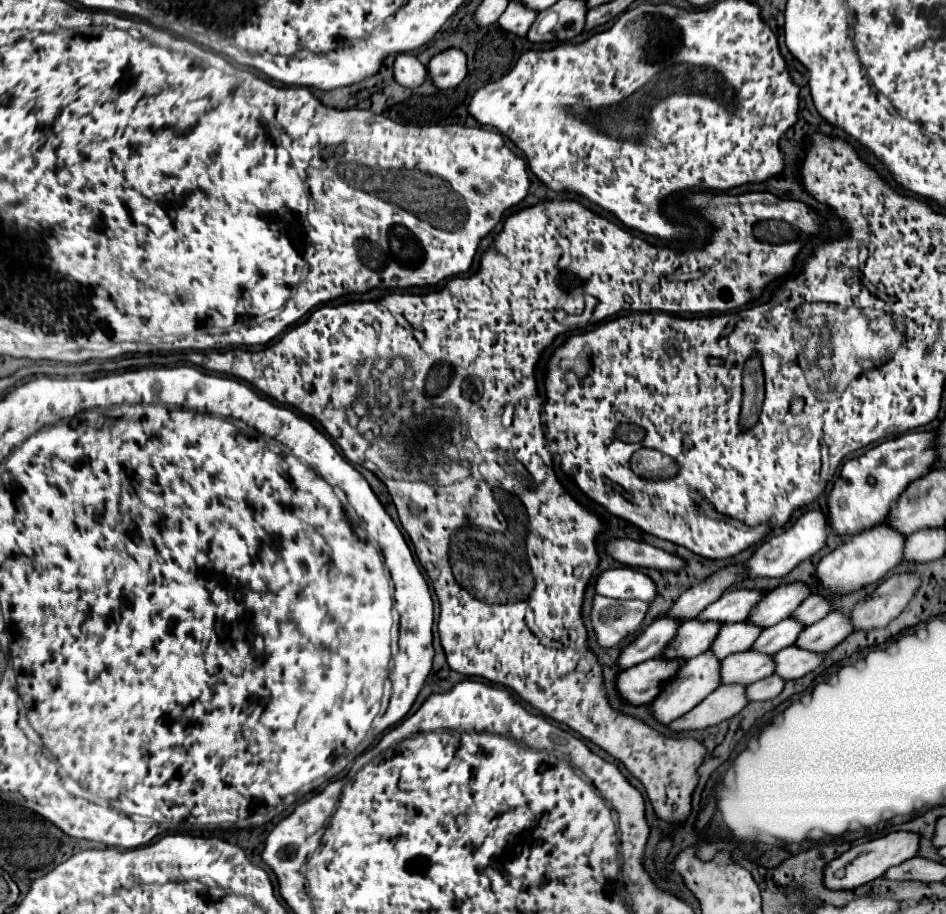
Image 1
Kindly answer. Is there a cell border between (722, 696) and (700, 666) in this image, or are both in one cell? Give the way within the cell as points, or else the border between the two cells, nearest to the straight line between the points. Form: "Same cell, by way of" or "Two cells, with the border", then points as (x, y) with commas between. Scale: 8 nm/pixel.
Two cells, with the border (669, 726), (674, 720), (686, 714), (686, 712), (690, 712), (694, 706), (700, 704), (708, 694), (714, 692), (723, 683)

